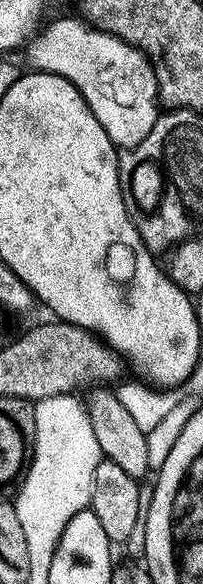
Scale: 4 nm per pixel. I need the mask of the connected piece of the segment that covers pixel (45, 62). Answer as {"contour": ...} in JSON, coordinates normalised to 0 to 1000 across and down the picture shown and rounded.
{"contour":[[[355,27],[355,31],[291,31],[276,38],[217,43],[192,57],[133,74],[123,91],[133,91],[133,106],[153,111],[138,115],[158,122],[276,127],[369,146],[379,158],[399,158],[419,178],[438,178],[458,199],[478,199],[498,219],[517,219],[537,240],[567,252],[640,253],[695,247],[695,240],[734,233],[754,212],[788,199],[793,176],[764,118],[744,115],[744,106],[704,87],[665,79],[626,77],[576,62],[433,45],[384,27]]]}

